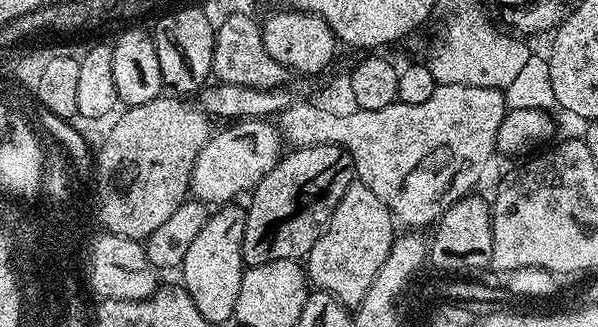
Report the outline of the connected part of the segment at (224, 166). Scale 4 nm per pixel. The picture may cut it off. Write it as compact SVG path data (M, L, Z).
M267 118L241 119L225 127L228 128L217 130L202 145L188 182L191 198L205 205L228 205L238 195L247 196L282 157L282 136L275 122Z

